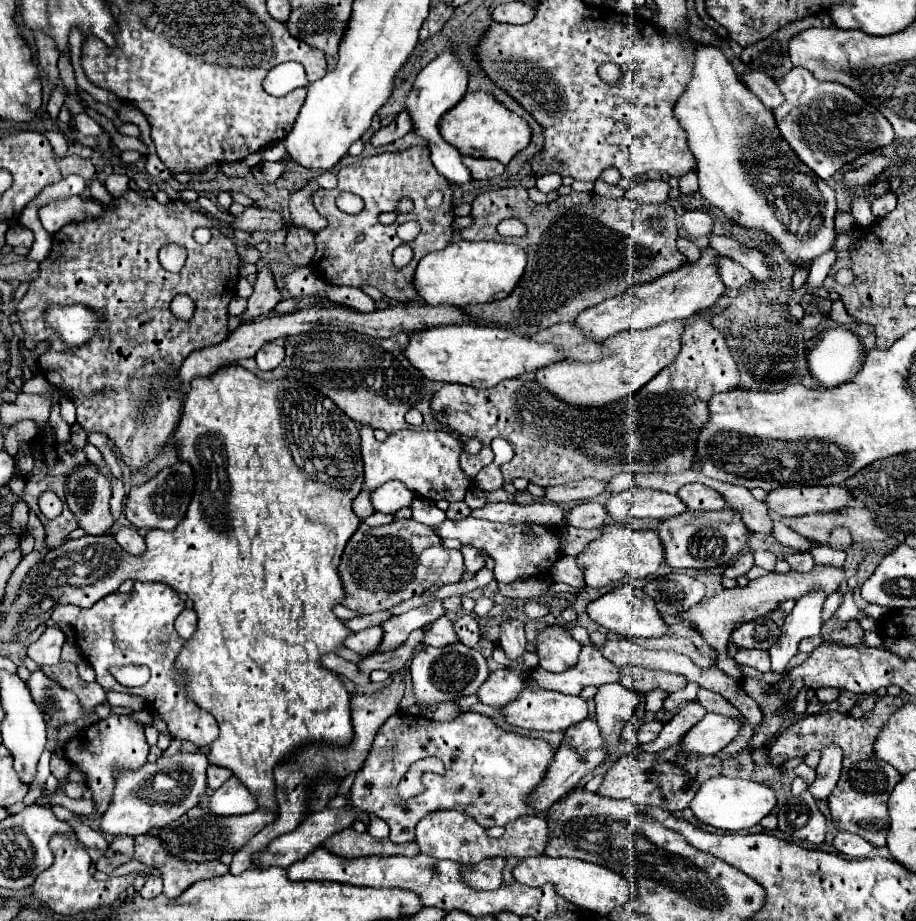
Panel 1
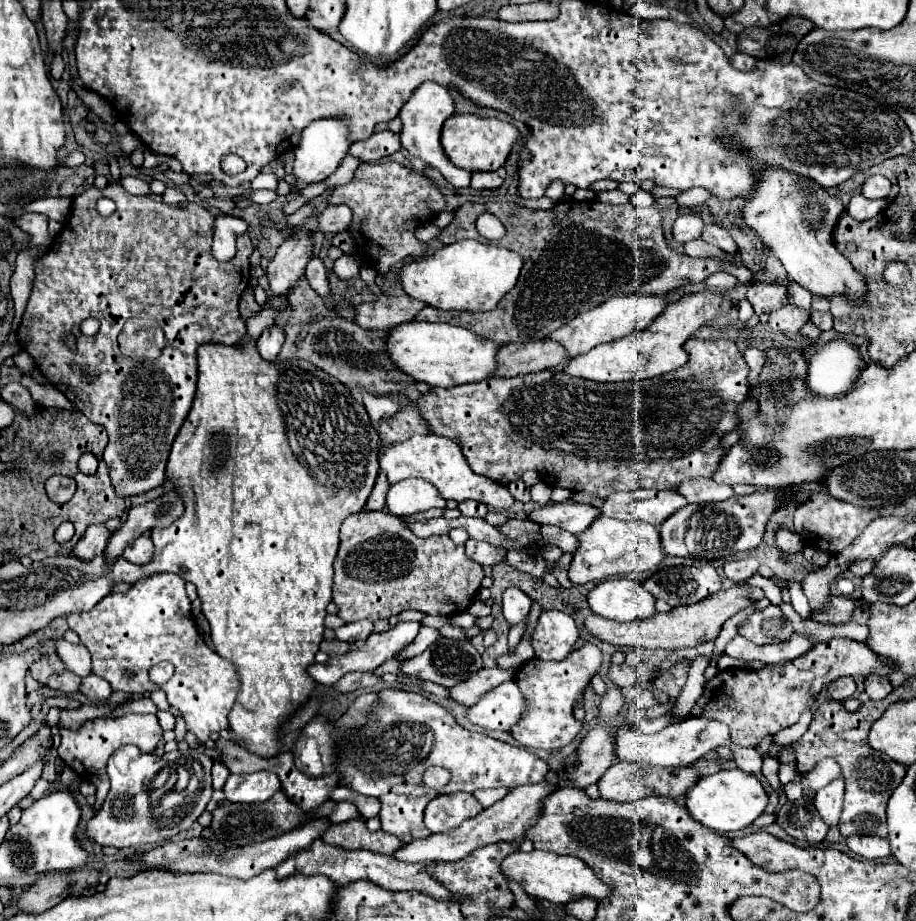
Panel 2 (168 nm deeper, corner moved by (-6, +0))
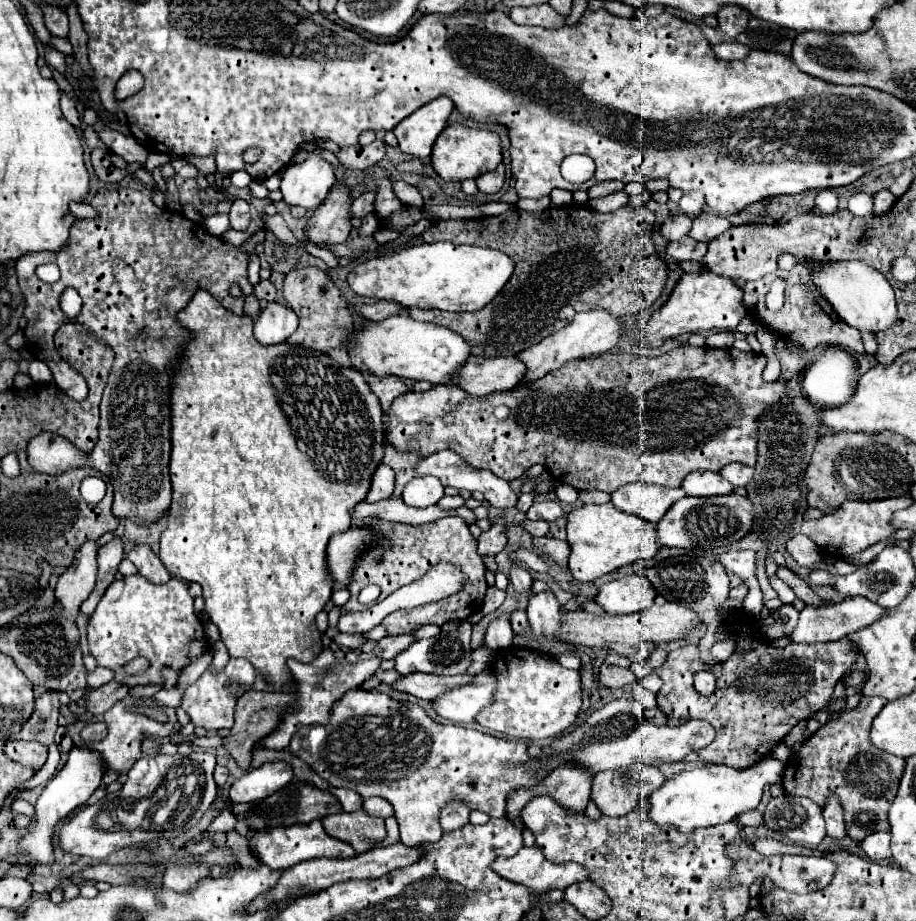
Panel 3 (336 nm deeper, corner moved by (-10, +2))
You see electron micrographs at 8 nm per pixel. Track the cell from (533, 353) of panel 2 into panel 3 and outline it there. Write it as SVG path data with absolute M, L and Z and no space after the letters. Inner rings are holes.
M472 356L466 360L454 378L450 380L452 386L470 392L470 396L488 396L494 392L512 390L524 378L526 366L514 356L508 358L484 358Z

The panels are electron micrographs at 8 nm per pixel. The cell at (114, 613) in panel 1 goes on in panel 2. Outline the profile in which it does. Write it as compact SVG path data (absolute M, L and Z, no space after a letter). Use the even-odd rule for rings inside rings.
M154 574L148 578L138 580L126 594L110 594L102 598L90 612L82 614L68 614L66 616L68 626L80 636L80 642L88 648L92 654L92 672L102 674L112 686L112 690L122 690L128 694L146 694L154 690L164 690L168 696L170 706L178 708L182 712L182 718L186 720L188 732L196 734L200 742L208 742L212 732L222 732L228 728L228 712L234 704L236 692L238 692L238 678L232 662L226 662L220 658L212 648L206 646L202 636L196 630L196 624L192 620L190 612L190 600L184 590L184 580L174 574ZM158 662L170 662L174 664L174 676L158 686L150 682L148 670ZM126 672L134 672L130 678Z

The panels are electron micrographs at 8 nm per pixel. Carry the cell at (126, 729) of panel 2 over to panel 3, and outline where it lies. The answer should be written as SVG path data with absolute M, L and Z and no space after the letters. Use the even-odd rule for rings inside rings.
M126 696L124 700L116 702L108 712L96 716L96 722L106 722L106 724L108 724L108 736L106 736L104 740L100 740L100 742L84 742L84 740L80 738L80 730L82 730L90 720L80 720L80 722L68 726L68 734L72 736L72 742L74 742L76 746L84 746L84 748L90 748L90 750L100 752L102 758L104 758L106 768L116 770L116 772L120 772L120 774L126 774L126 772L134 766L134 762L140 758L140 754L142 754L142 752L140 752L142 736L170 738L172 734L180 734L182 726L180 726L180 722L178 722L178 718L176 718L176 708L166 708L166 712L168 712L168 716L170 716L170 722L160 724L160 722L156 722L156 720L144 716L144 714L134 714L134 712L130 712L128 706L132 706L132 704L148 704L148 706L156 706L154 698L134 698L134 696Z

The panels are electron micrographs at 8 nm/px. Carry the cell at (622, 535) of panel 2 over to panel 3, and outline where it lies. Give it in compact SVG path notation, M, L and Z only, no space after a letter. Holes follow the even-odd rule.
M612 502L606 504L582 504L568 514L568 544L570 544L570 572L582 582L592 582L620 566L626 566L638 558L650 560L656 556L660 544L656 526L634 514L620 512Z

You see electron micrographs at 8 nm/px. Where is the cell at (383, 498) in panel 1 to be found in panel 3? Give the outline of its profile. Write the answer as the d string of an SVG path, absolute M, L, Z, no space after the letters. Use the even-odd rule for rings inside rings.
M418 476L414 480L410 480L404 486L404 494L402 500L408 506L416 506L416 508L428 508L432 504L438 504L438 500L444 496L444 486L440 484L438 478L434 476Z

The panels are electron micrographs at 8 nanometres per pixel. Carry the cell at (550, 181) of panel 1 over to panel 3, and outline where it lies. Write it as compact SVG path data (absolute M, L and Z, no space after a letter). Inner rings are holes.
M554 190L550 194L550 200L552 200L552 206L566 206L572 202L572 192L566 192L566 190Z

